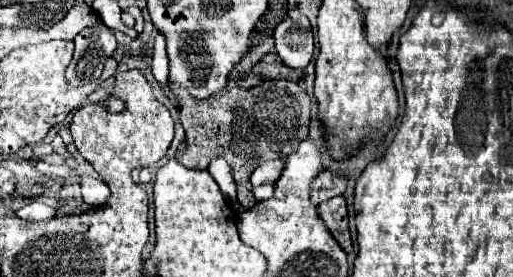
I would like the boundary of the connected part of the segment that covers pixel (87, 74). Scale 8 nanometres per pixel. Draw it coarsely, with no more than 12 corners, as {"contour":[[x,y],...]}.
{"contour":[[104,22],[76,38],[66,70],[70,84],[98,80],[100,64],[116,50]]}

